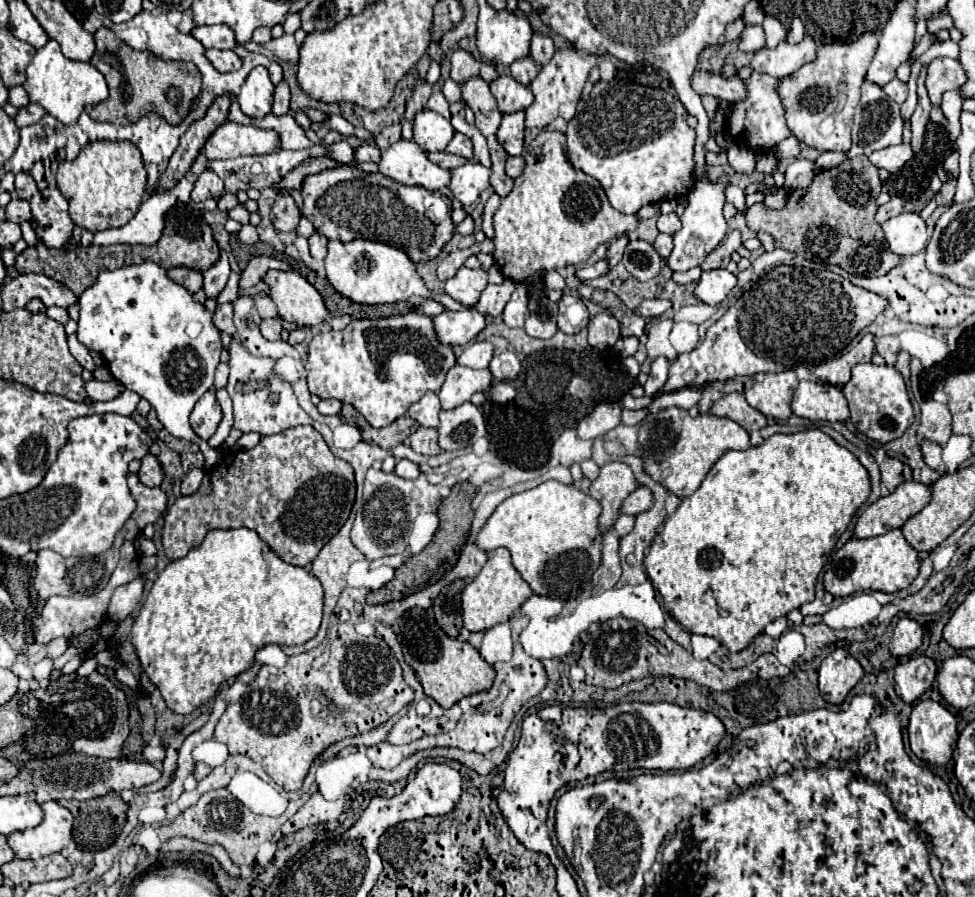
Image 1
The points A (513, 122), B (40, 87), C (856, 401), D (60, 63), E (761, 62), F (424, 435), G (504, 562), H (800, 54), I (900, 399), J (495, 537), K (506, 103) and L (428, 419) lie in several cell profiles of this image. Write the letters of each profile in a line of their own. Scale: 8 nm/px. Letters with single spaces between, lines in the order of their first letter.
A
B D
C I
E H
F
G
J
K
L

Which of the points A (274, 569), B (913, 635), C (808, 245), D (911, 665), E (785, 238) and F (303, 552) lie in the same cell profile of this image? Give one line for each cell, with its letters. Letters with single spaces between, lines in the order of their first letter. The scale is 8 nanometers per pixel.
A
B
C E
D
F

